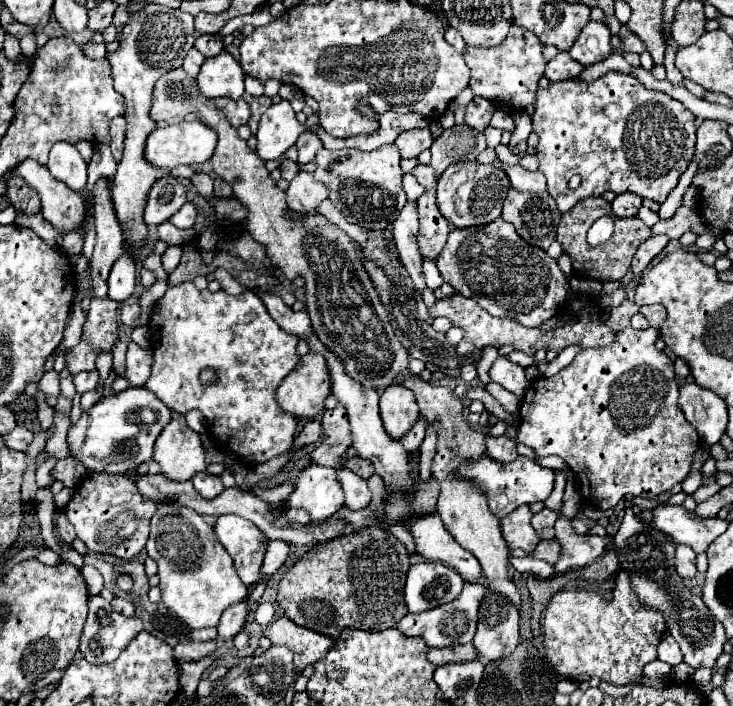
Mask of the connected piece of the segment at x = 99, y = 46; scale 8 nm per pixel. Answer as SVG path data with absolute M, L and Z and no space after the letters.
M88 41L88 43L82 43L80 49L82 49L82 53L84 53L86 57L90 57L90 59L102 59L102 57L108 55L104 43L92 43L92 41Z

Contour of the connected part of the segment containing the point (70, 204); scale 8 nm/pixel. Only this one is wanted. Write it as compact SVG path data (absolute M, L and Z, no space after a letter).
M26 159L10 171L8 175L22 177L30 187L34 187L42 197L42 215L48 223L52 223L60 233L82 231L84 219L88 217L88 203L84 203L84 193L76 193L68 189L64 183L56 183L56 179L46 171L46 167L38 165L32 159Z

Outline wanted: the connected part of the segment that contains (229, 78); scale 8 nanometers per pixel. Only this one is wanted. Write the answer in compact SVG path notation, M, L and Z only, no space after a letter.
M226 51L202 63L198 73L198 89L204 97L232 97L240 99L244 93L244 77L240 63Z

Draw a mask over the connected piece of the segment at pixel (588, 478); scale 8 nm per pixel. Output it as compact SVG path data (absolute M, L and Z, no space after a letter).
M624 327L624 329L620 329L616 333L616 339L608 347L584 349L582 353L576 355L576 359L568 367L564 367L554 377L550 377L550 379L538 377L536 381L532 381L530 387L524 393L524 399L522 399L522 407L520 407L522 423L520 423L520 431L518 431L518 441L524 443L526 447L532 447L536 451L536 455L540 455L540 457L546 457L546 455L562 457L568 463L568 467L574 471L574 475L576 475L576 481L578 481L578 487L580 487L580 495L586 501L594 503L600 511L616 507L618 501L622 497L626 497L626 495L656 499L660 493L672 489L672 485L682 483L686 479L686 475L690 473L692 459L694 459L694 453L696 453L698 443L700 443L698 431L684 419L684 413L678 407L678 383L674 379L674 363L672 363L672 359L664 351L658 351L654 347L654 341L658 339L658 335L660 335L658 329L654 329L654 327L648 327L648 329Z

